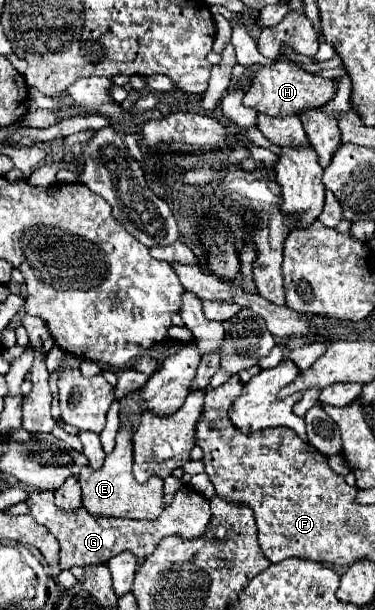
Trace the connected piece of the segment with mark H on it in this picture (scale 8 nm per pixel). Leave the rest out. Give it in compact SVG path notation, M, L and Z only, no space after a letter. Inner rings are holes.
M281 55L271 65L257 71L251 87L245 93L243 103L245 103L245 107L253 107L259 113L281 117L281 115L289 115L289 113L299 113L301 109L309 109L309 107L323 107L325 103L329 103L333 99L333 91L335 91L335 87L331 83L331 79L313 75L313 73L301 69L295 61Z

